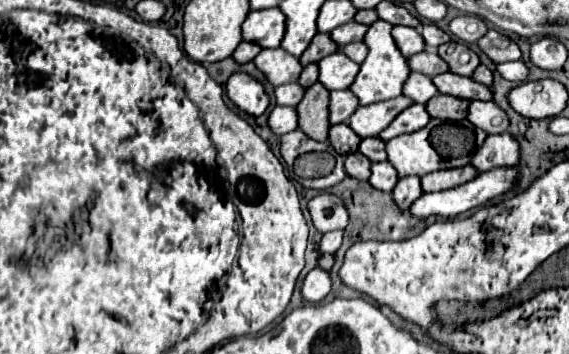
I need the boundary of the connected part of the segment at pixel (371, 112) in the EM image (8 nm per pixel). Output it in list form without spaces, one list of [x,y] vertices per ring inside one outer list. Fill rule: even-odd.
[[[397,96],[395,100],[385,100],[385,102],[379,102],[379,104],[359,106],[355,110],[355,114],[351,116],[349,126],[361,138],[379,136],[379,132],[385,130],[411,104],[413,104],[413,100],[409,100],[407,96]]]

